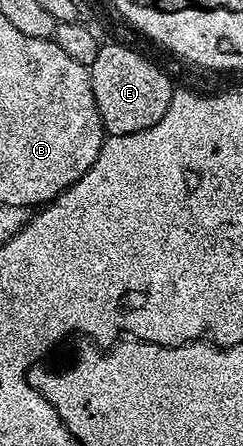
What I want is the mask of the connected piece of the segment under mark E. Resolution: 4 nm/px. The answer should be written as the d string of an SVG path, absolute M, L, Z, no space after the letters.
M121 43L98 46L89 76L95 105L101 114L101 125L109 135L139 133L158 123L163 113L167 113L175 90L175 84L151 60Z

